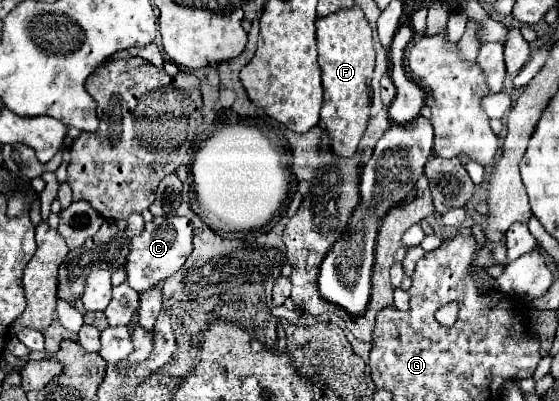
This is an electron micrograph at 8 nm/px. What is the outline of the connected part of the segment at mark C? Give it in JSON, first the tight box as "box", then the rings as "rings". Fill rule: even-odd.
{"box":[124,216,192,294],"rings":[[[180,216],[152,218],[150,222],[144,224],[142,234],[130,240],[130,254],[124,266],[128,272],[128,284],[140,294],[158,286],[184,266],[190,252],[192,252],[192,222],[188,218]]]}

